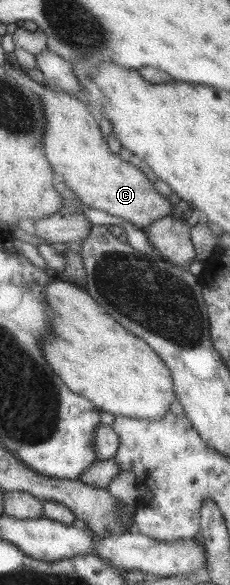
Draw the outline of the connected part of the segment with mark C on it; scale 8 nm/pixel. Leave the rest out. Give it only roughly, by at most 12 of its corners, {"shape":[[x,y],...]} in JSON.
{"shape":[[46,82],[44,158],[92,209],[146,229],[174,206]]}

